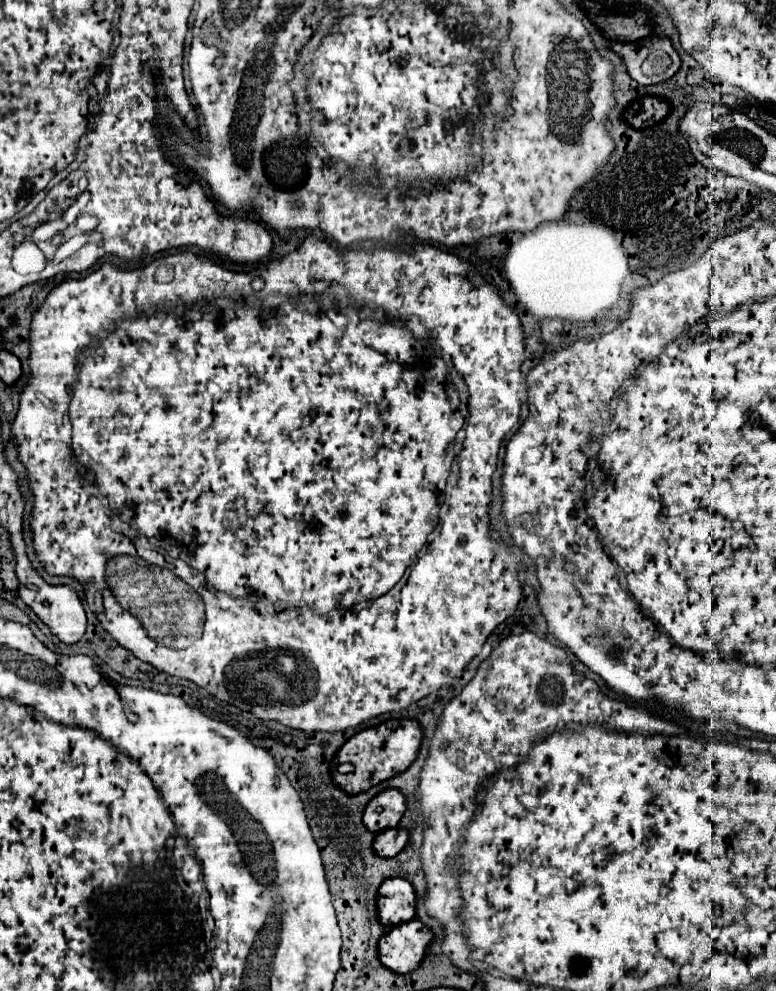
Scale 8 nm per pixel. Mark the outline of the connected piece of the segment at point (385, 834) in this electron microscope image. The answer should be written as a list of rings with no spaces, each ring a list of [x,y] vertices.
[[[388,829],[388,831],[380,831],[374,837],[374,849],[376,855],[380,857],[394,857],[396,853],[400,853],[400,849],[404,849],[404,845],[408,843],[408,831],[406,829]]]

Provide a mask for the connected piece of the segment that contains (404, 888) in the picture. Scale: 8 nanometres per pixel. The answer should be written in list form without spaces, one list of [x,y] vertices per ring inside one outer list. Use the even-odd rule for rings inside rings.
[[[400,877],[384,881],[384,885],[380,885],[378,889],[376,907],[378,907],[378,919],[382,921],[384,927],[394,927],[414,919],[416,897],[412,885]]]

